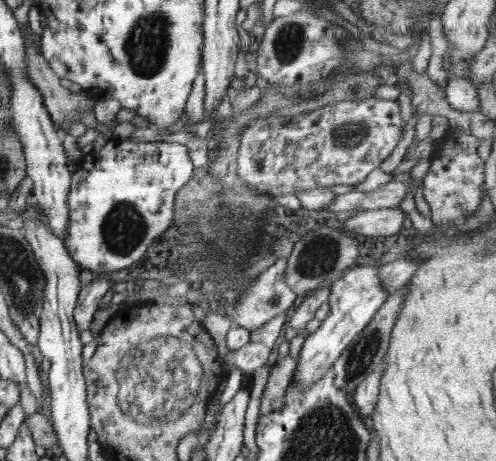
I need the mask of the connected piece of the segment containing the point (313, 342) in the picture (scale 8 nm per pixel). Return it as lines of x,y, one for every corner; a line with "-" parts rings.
358,264
342,273
330,286
328,317
314,333
310,333
298,354
296,372
291,384
297,383
304,391
314,386
332,370
342,351
350,341
374,318
376,311
388,299
386,290
382,288
382,280
378,276
379,269
372,265

